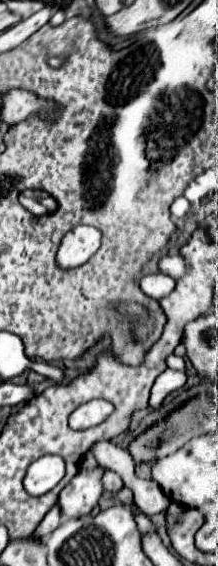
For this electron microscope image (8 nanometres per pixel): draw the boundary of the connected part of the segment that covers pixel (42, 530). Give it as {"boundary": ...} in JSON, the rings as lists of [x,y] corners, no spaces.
{"boundary":[[[58,504],[44,516],[44,520],[36,526],[36,530],[30,534],[32,538],[36,538],[36,540],[44,540],[56,526],[60,526],[60,522],[62,522],[62,518],[60,518],[60,508],[58,508]]]}

